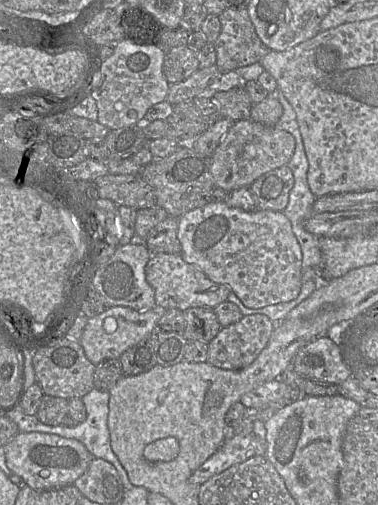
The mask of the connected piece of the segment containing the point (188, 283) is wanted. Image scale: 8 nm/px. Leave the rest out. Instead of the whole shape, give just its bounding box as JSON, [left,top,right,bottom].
[145,254,231,311]

